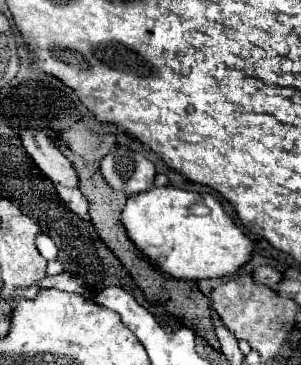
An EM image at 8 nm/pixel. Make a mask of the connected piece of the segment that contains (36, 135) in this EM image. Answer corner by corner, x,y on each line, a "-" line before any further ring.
35,127
21,129
21,143
25,151
31,155
31,159
37,163
37,167
51,181
77,187
77,173
73,165
67,161
67,157
63,157
55,141
43,129
35,129

